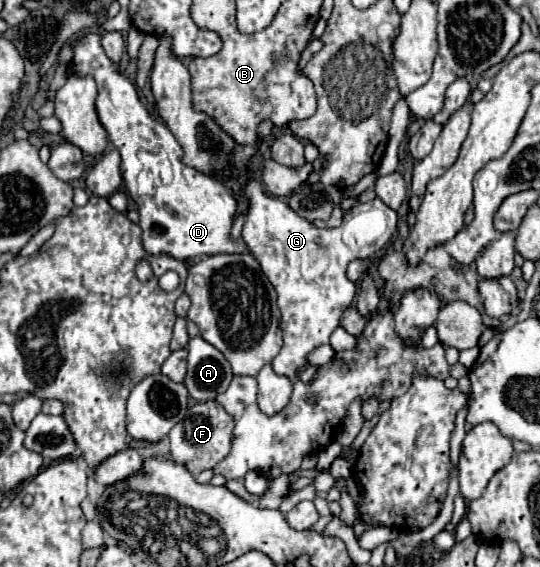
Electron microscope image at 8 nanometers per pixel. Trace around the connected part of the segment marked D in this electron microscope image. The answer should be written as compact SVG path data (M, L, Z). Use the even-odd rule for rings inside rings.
M90 33L78 41L70 69L78 75L90 75L98 83L98 117L108 131L110 143L122 155L122 177L130 197L138 205L144 251L150 255L172 255L178 261L246 251L246 243L232 237L232 223L238 209L232 191L224 183L182 163L180 143L162 121L150 117L138 99L136 87L106 57L100 35Z

